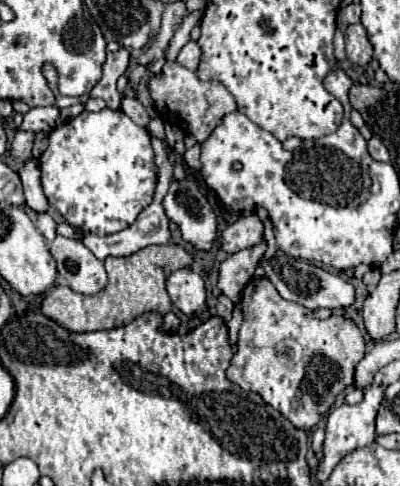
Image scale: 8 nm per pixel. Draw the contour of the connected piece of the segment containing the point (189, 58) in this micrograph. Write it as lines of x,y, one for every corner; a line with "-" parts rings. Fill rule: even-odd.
191,40
187,46
181,48
181,52
177,56
177,62
183,64
185,68
189,68
189,70
197,70
197,66
201,62
201,56
203,56
201,46
195,40

